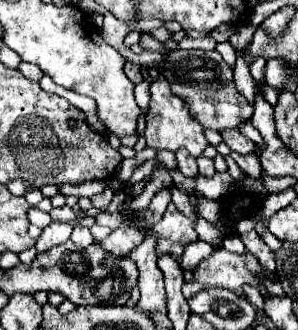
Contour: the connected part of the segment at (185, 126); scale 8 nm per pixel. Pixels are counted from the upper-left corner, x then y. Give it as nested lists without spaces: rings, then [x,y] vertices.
[[[161,76],[157,82],[151,84],[151,104],[149,104],[149,112],[147,112],[145,138],[147,138],[147,146],[153,146],[155,150],[167,148],[167,150],[175,152],[177,148],[183,146],[195,158],[199,158],[203,148],[207,146],[207,140],[203,136],[203,126],[189,116],[189,110],[185,110],[185,102],[181,102],[169,90],[169,82],[165,82],[165,78],[161,78]]]

